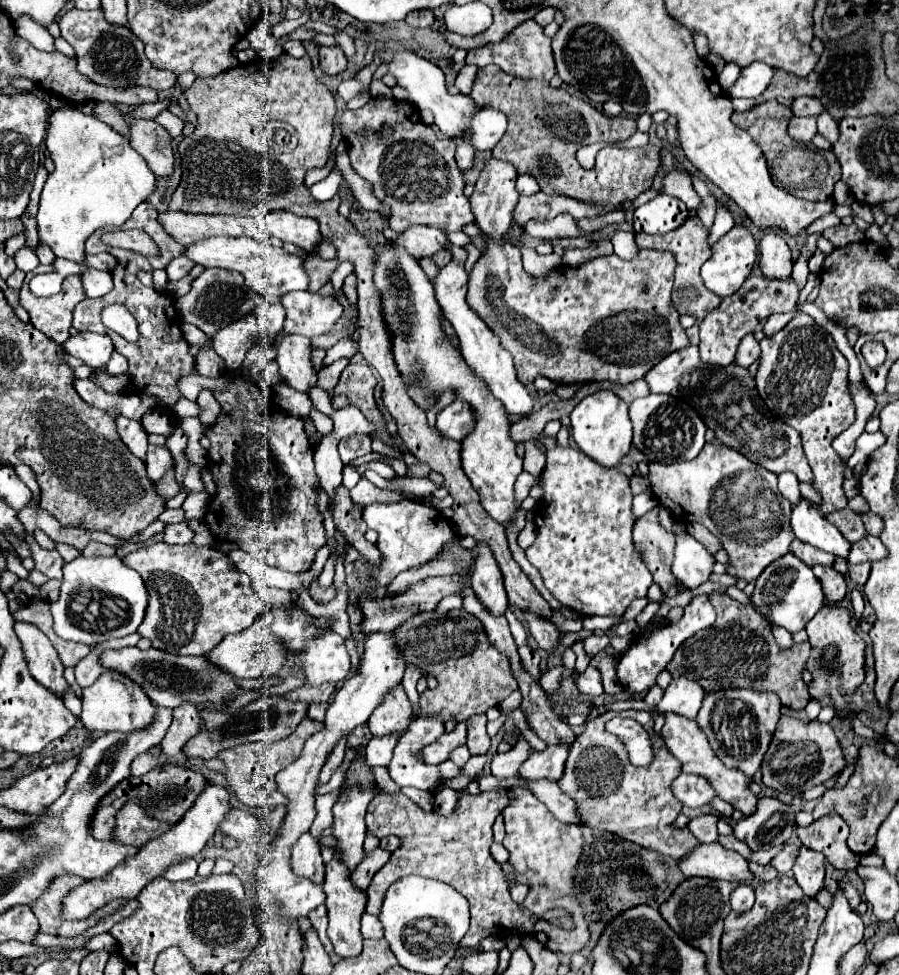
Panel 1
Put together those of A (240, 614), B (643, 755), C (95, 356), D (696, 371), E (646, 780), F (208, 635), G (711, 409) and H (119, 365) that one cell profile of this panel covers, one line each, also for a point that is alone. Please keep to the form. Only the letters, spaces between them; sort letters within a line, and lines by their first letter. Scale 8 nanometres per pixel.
A F
B
C
D G
E
H

